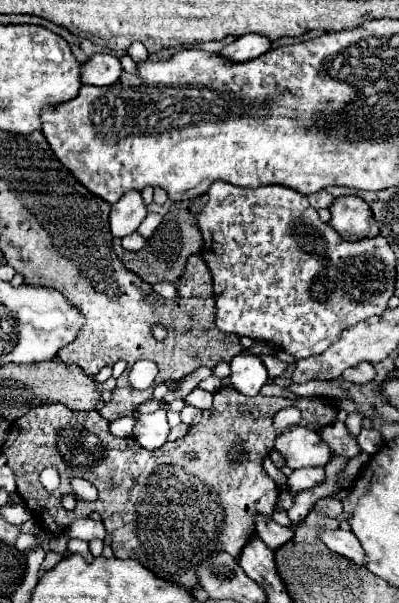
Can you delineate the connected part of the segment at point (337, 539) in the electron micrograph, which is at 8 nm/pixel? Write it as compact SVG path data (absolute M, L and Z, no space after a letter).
M337 528L337 530L323 530L321 532L321 540L327 544L327 548L331 552L337 552L337 554L345 556L347 560L351 560L353 564L365 568L367 554L365 554L361 542L357 540L357 536L353 536L351 530L349 532L341 530L341 528Z

